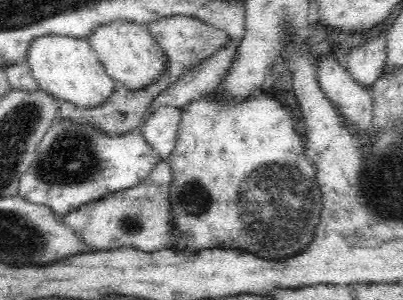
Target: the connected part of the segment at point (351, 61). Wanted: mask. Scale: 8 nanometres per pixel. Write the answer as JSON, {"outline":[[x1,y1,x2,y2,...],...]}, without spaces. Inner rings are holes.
{"outline":[[385,37,377,41,367,39,363,45,350,50,348,62,345,64,357,83,370,87,381,73,381,67,387,57,387,42]]}

